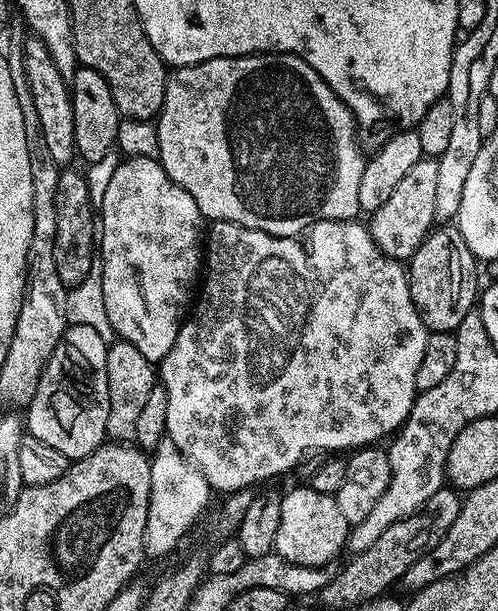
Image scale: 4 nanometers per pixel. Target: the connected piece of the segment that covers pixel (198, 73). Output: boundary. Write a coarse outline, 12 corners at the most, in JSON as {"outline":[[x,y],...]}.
{"outline":[[301,57],[174,68],[157,158],[204,220],[355,219],[365,155]]}

